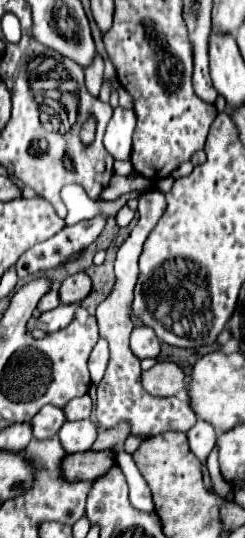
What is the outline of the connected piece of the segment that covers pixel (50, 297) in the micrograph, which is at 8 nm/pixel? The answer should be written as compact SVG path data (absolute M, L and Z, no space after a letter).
M50 288L50 292L46 292L40 302L38 302L38 310L40 312L48 312L54 310L56 306L60 306L60 296L58 296L58 288Z

